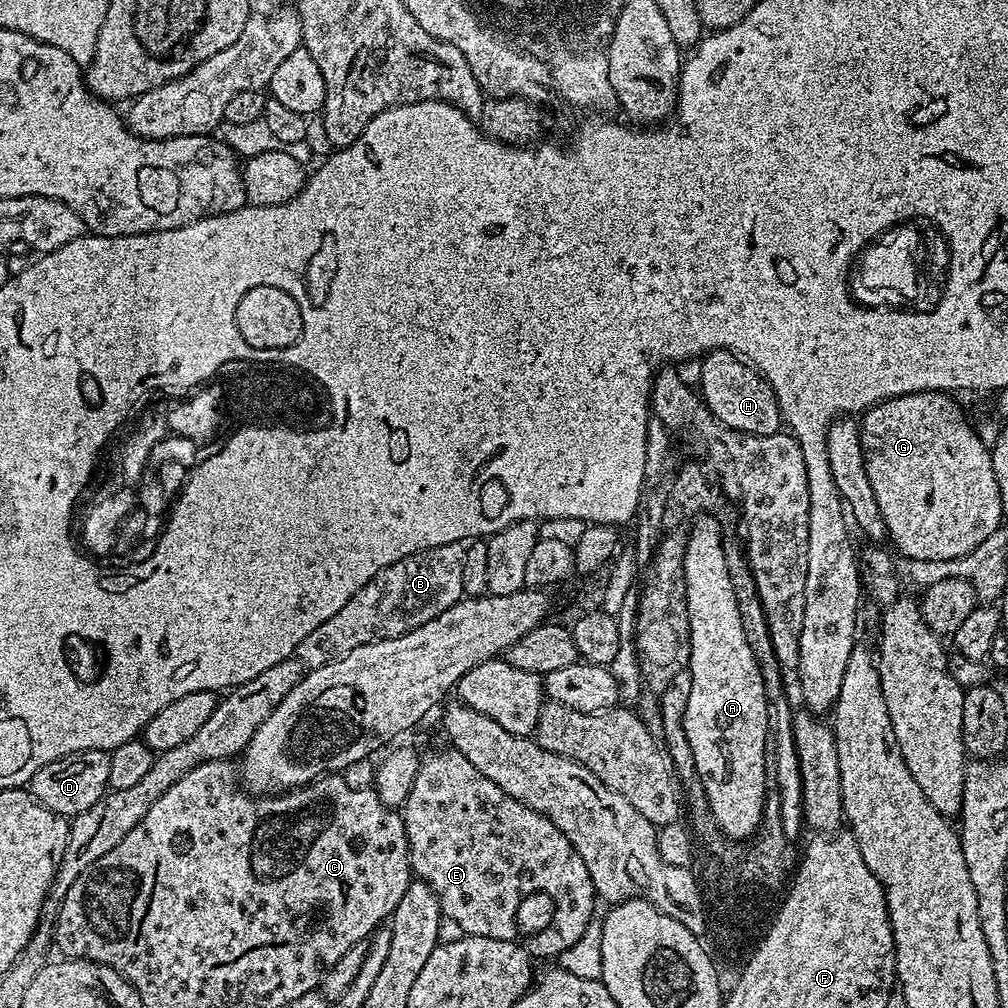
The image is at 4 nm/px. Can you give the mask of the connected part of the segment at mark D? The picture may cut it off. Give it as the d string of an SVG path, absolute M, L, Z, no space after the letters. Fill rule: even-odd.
M102 750L88 752L71 752L68 756L58 758L46 766L42 766L28 781L27 791L32 793L46 810L59 816L73 817L90 810L94 802L98 802L109 791L110 755Z

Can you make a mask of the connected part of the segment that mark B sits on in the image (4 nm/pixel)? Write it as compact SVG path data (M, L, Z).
M443 544L416 552L412 556L402 558L386 570L382 570L334 618L326 618L318 630L306 634L296 647L295 659L304 663L305 669L321 668L346 655L358 646L373 644L379 640L398 638L402 634L412 632L420 624L434 619L438 614L454 606L464 596L462 590L462 558L465 545Z

